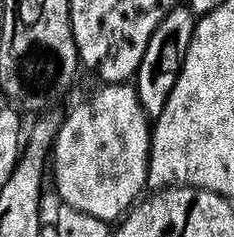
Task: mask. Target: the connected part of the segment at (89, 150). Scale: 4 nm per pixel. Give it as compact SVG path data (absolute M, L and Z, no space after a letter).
M129 82L99 88L87 103L65 112L52 148L52 179L54 175L54 187L63 204L94 217L118 221L146 187L152 123Z

